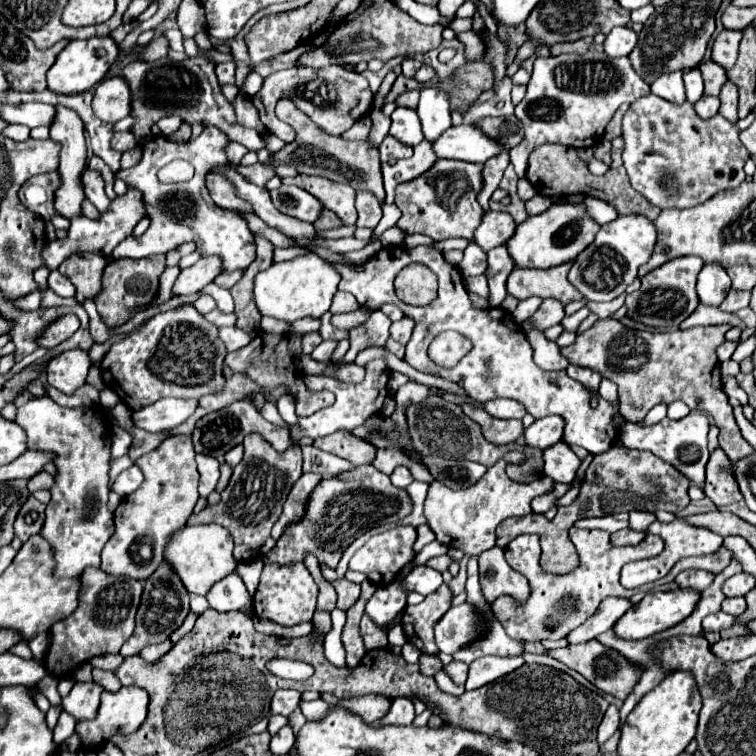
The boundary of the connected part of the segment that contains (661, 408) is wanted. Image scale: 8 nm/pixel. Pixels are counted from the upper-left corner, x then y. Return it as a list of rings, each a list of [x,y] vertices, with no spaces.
[[[659,403],[659,405],[655,405],[655,407],[647,413],[647,417],[645,417],[643,421],[645,421],[645,425],[653,425],[653,423],[661,421],[665,415],[667,415],[667,405],[665,405],[665,403]]]

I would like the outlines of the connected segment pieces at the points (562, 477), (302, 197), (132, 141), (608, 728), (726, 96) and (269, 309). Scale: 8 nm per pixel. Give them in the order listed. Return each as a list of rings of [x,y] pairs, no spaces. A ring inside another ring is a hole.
[[[559,441],[559,445],[553,445],[547,451],[543,451],[543,459],[545,459],[543,475],[551,477],[553,481],[559,481],[559,483],[571,483],[581,465],[577,455],[563,441]]]
[[[281,185],[279,189],[273,189],[269,193],[271,193],[273,205],[281,213],[297,217],[307,223],[313,223],[319,217],[321,207],[323,207],[313,195],[309,195],[307,191],[303,191],[297,185]]]
[[[131,131],[115,132],[111,140],[111,146],[114,150],[121,153],[132,149],[137,145],[137,141]]]
[[[609,707],[603,721],[601,721],[601,725],[599,725],[599,737],[597,737],[599,745],[603,745],[619,729],[619,725],[621,725],[621,721],[619,721],[617,707]]]
[[[727,81],[725,89],[721,89],[719,99],[721,99],[719,113],[721,113],[727,121],[737,123],[737,121],[739,121],[739,115],[737,115],[737,87],[735,87],[731,81]]]
[[[315,253],[301,255],[291,261],[273,263],[269,269],[261,271],[255,277],[253,301],[261,315],[275,317],[285,323],[293,323],[303,317],[319,319],[323,313],[329,311],[331,299],[339,285],[339,279],[341,279],[339,273],[331,265],[327,265],[319,255],[315,255]]]

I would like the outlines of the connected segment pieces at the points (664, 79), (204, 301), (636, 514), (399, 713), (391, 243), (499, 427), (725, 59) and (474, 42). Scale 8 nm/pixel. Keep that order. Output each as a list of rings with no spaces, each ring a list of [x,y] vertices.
[[[665,73],[657,77],[657,81],[651,83],[651,93],[675,105],[685,103],[685,87],[681,73]]]
[[[203,293],[197,301],[193,301],[193,303],[189,303],[189,305],[197,307],[201,315],[205,315],[205,313],[209,313],[211,309],[215,309],[215,307],[217,307],[217,305],[215,305],[215,301],[213,301],[213,297],[211,297],[211,295],[205,295],[205,293]]]
[[[631,511],[629,513],[629,527],[633,527],[635,531],[641,531],[641,533],[647,533],[649,525],[657,519],[653,513],[647,513],[647,511]]]
[[[393,699],[389,711],[385,713],[383,719],[371,723],[371,727],[381,727],[381,725],[411,725],[415,719],[413,711],[413,701],[411,699]]]
[[[395,225],[395,227],[387,229],[387,231],[381,235],[381,243],[383,243],[383,247],[395,247],[395,245],[403,245],[405,237],[407,237],[407,233],[403,233],[403,231]]]
[[[461,403],[461,409],[465,415],[469,415],[475,423],[481,425],[483,435],[491,443],[497,443],[497,445],[513,443],[517,441],[517,437],[523,435],[523,423],[519,419],[495,419],[487,415],[483,409],[475,409],[469,403]]]
[[[721,31],[713,43],[713,61],[723,69],[731,69],[737,61],[737,47],[741,41],[741,31]]]
[[[469,31],[469,33],[459,33],[459,35],[465,35],[465,47],[467,47],[467,59],[469,59],[469,61],[477,59],[477,57],[481,55],[481,49],[483,49],[483,45],[481,45],[479,37],[477,37],[477,35],[473,33],[473,31]]]

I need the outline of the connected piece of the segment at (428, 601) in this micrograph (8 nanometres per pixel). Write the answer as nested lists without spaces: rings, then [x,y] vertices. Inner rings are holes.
[[[445,583],[435,593],[429,593],[423,599],[423,603],[407,605],[401,617],[407,641],[415,645],[421,653],[435,655],[437,645],[433,639],[433,625],[437,619],[443,617],[443,613],[449,607],[451,607],[451,589]]]

